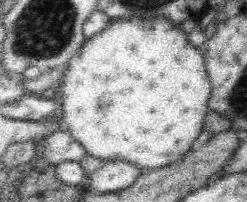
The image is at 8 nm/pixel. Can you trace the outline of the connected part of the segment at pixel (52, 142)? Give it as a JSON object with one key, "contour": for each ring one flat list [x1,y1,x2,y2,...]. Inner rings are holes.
{"contour":[[58,130,47,136,47,147,43,152,43,159,47,163,59,165,63,161,80,160,87,154,86,149,73,139,68,130]]}

